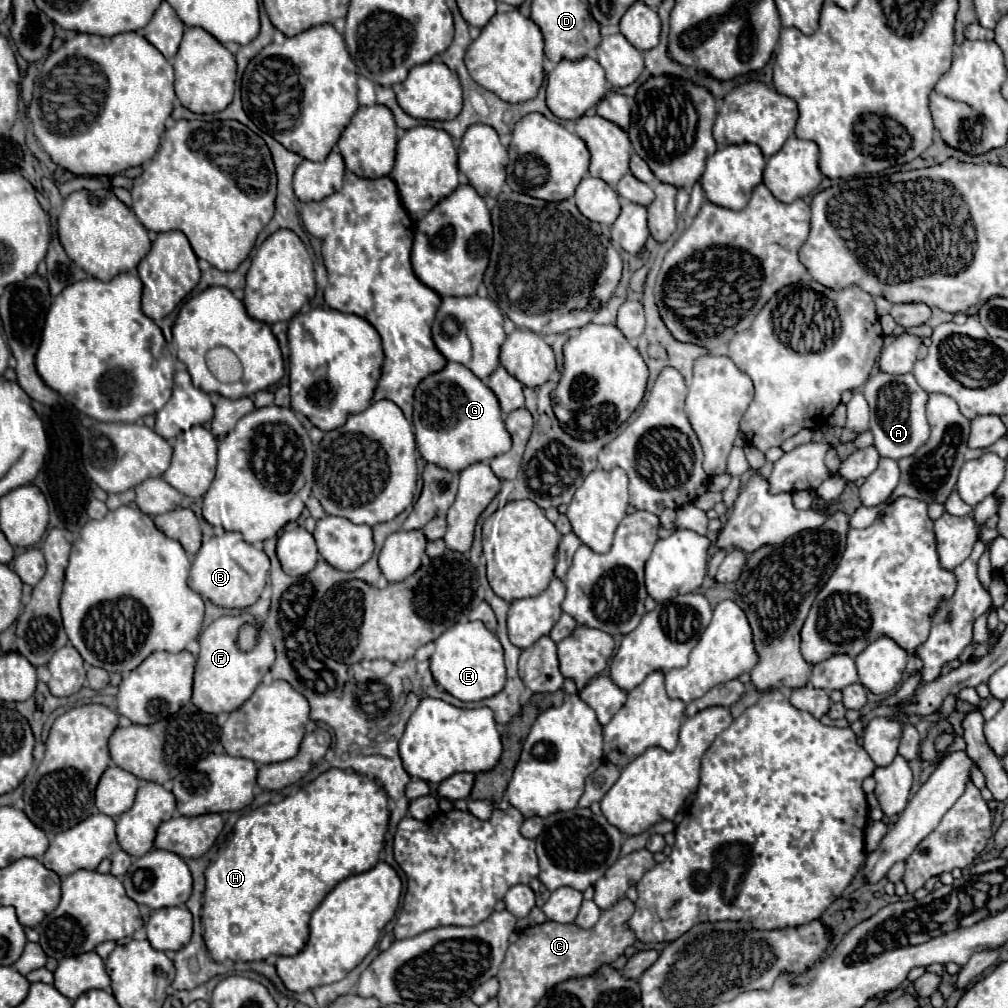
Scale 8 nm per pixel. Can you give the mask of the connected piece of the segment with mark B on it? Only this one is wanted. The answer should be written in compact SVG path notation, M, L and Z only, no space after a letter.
M224 533L202 543L200 551L194 557L188 583L192 591L198 591L198 595L202 595L218 607L246 609L258 601L260 593L266 587L268 573L270 559L264 551L246 543L238 533Z

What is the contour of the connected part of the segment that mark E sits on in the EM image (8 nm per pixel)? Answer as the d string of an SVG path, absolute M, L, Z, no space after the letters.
M482 621L456 623L444 631L436 641L436 651L430 657L430 671L438 685L442 685L452 697L460 701L482 701L502 691L506 683L504 651L498 637L484 627Z

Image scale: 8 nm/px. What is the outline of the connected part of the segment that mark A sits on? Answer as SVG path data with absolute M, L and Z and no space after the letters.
M880 371L868 379L864 397L870 405L870 431L880 457L900 461L902 457L914 455L914 451L918 451L918 447L930 439L930 425L926 419L928 393L916 383L912 373L888 375Z

